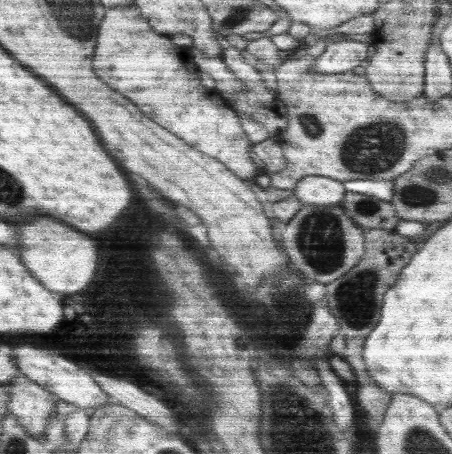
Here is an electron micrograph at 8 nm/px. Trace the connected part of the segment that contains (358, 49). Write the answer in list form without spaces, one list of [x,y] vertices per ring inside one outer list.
[[[339,36],[338,40],[325,47],[318,57],[314,58],[312,68],[320,74],[349,73],[357,68],[361,62],[365,66],[369,59],[367,44],[347,39],[347,36]]]

